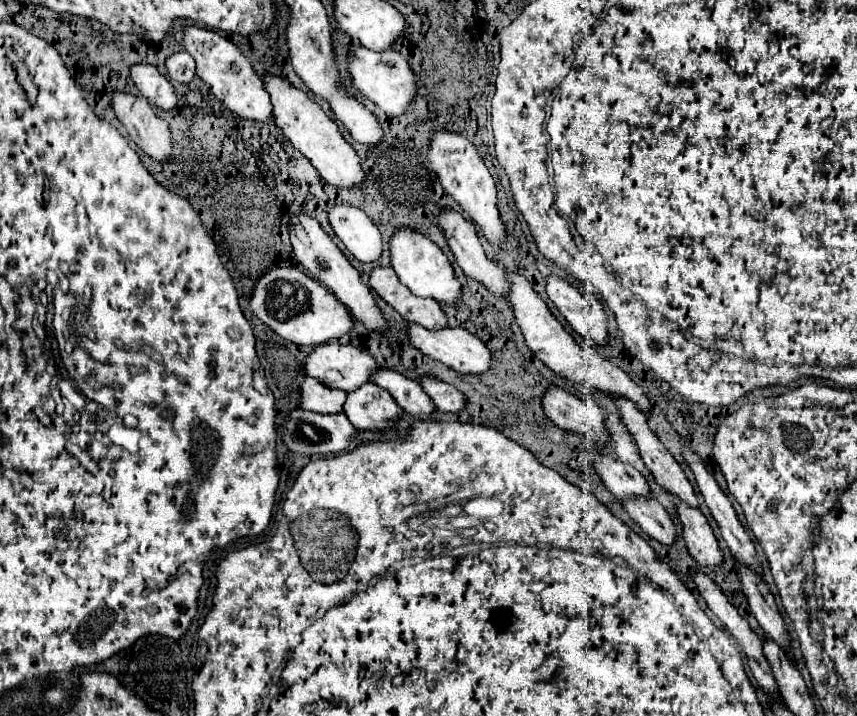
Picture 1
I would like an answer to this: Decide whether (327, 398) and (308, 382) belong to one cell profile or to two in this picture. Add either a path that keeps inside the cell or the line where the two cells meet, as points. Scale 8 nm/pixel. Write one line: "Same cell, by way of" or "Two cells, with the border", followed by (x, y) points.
Same cell, by way of (314, 396)

